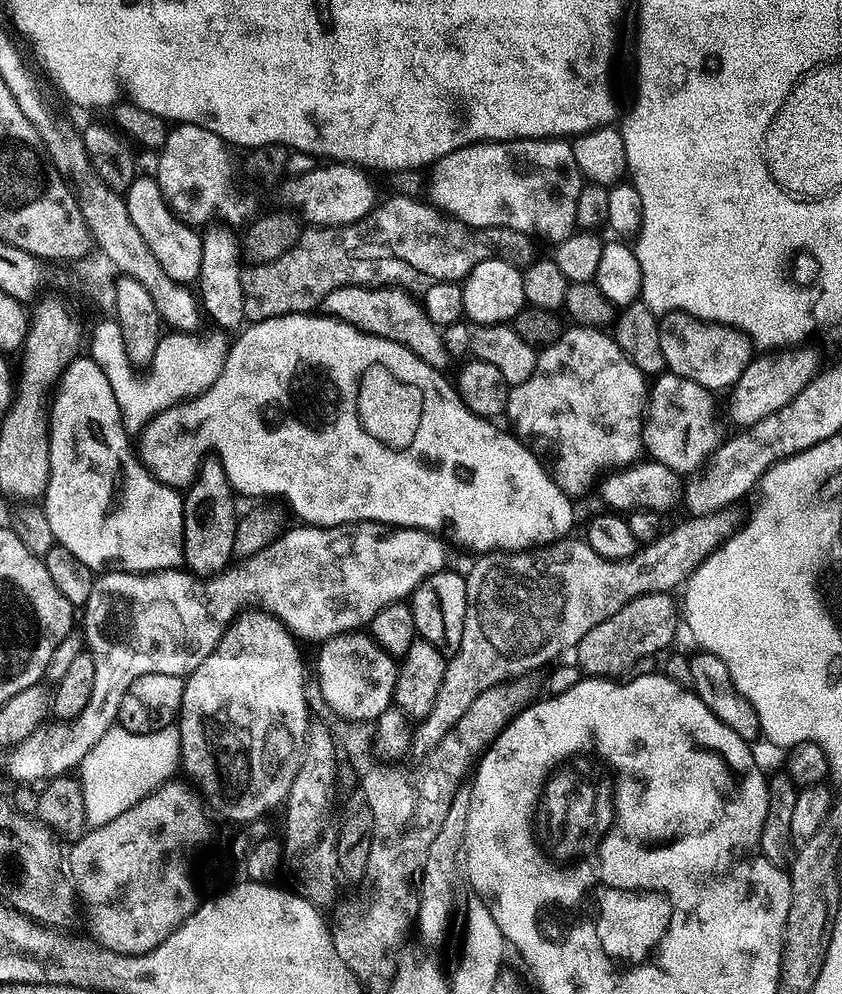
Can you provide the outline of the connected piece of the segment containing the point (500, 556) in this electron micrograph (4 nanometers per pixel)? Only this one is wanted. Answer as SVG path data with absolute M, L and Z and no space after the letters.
M721 510L719 512L701 512L692 514L689 520L681 522L677 528L669 527L659 538L651 542L645 543L638 551L628 560L607 560L602 558L602 554L594 554L594 550L583 539L572 540L573 538L565 538L556 540L552 544L545 544L538 548L525 550L522 552L486 552L475 557L476 560L472 564L472 569L466 572L464 581L466 582L466 622L462 622L462 646L454 653L453 656L447 657L448 665L446 666L446 674L442 678L442 686L438 686L438 698L434 698L434 706L429 710L427 716L419 721L415 727L412 736L412 747L410 749L413 757L419 758L424 756L434 745L442 740L448 733L449 729L454 727L458 722L458 718L462 718L464 711L470 706L470 702L474 702L474 698L478 698L478 694L482 694L486 690L490 690L496 684L502 684L506 680L514 680L517 678L527 677L528 672L532 672L535 668L540 668L543 664L560 656L564 651L575 649L578 642L582 642L582 638L586 638L586 634L590 634L590 630L594 630L594 626L598 626L598 622L606 622L606 618L610 618L610 614L618 614L618 610L622 610L622 606L626 606L626 602L630 602L639 596L646 594L654 594L655 592L671 593L672 588L679 589L681 585L687 581L692 575L692 571L705 560L711 552L720 548L737 530L741 527L742 518L736 510Z

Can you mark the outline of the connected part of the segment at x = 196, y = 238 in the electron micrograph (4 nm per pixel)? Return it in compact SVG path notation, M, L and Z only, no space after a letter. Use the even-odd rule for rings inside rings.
M137 175L136 180L128 187L124 201L130 214L130 222L134 222L138 234L146 238L146 246L150 246L154 258L158 258L158 266L162 266L162 270L166 270L166 274L169 278L174 278L174 282L195 285L202 270L202 235L193 225L182 222L172 213L172 207L164 201L156 176Z

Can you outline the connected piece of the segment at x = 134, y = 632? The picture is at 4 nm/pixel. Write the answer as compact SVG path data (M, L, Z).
M358 520L354 524L339 524L333 528L296 527L300 528L289 527L274 542L270 542L270 546L258 550L253 556L243 557L239 562L233 563L224 571L219 572L217 576L201 578L193 576L187 570L177 570L175 568L165 568L158 572L106 572L97 575L90 596L82 607L82 613L84 613L84 625L82 625L84 642L87 651L91 652L94 658L94 686L90 694L90 702L86 704L82 714L78 714L74 719L45 723L38 730L34 730L30 734L30 738L19 741L17 748L20 749L8 760L8 772L16 779L16 782L36 782L32 780L47 782L57 776L63 776L79 769L80 763L86 758L86 754L90 754L90 750L94 750L94 742L98 742L102 738L102 734L109 732L119 721L122 698L126 694L126 690L130 690L130 682L134 682L134 678L142 678L142 674L174 674L186 678L194 670L198 670L198 666L202 666L202 662L206 662L206 658L210 658L210 654L218 646L222 634L227 630L229 624L240 615L242 609L247 605L244 603L251 596L260 596L261 602L264 603L261 605L271 612L276 619L282 621L293 636L301 641L316 640L315 642L323 642L332 636L340 636L343 632L354 632L361 626L371 625L374 614L378 614L378 610L382 610L388 604L399 604L407 601L423 580L445 571L446 568L446 564L444 564L445 541L439 535L424 532L420 528L397 528L391 524L380 524L377 520Z

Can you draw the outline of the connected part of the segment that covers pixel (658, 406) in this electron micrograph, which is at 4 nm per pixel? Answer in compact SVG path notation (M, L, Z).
M665 370L651 381L644 423L644 447L656 463L687 474L699 473L715 457L721 443L713 393L690 378Z

